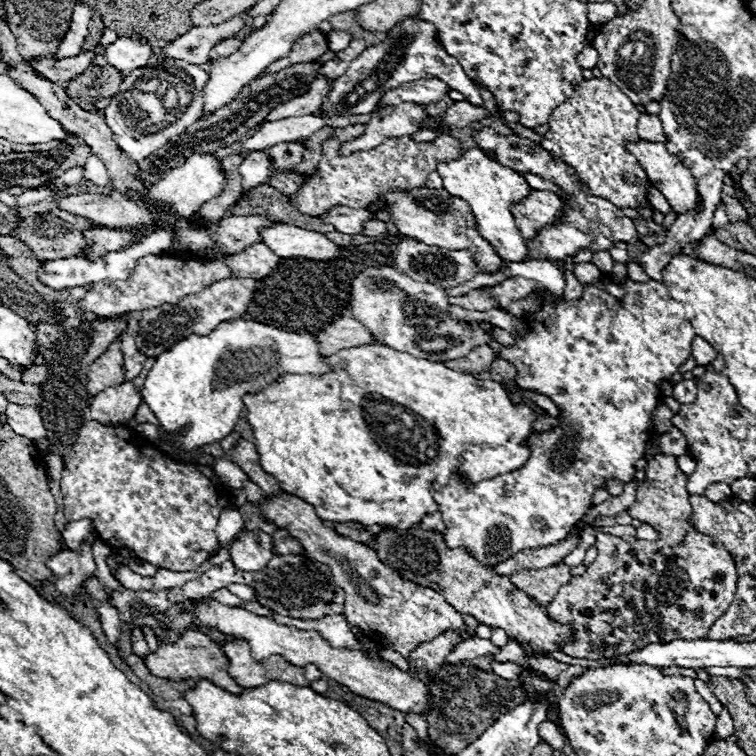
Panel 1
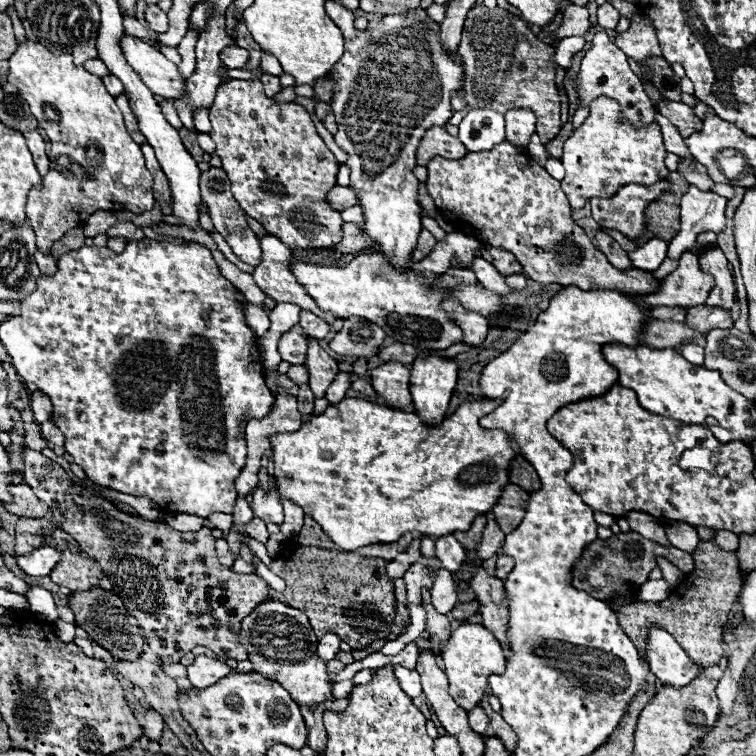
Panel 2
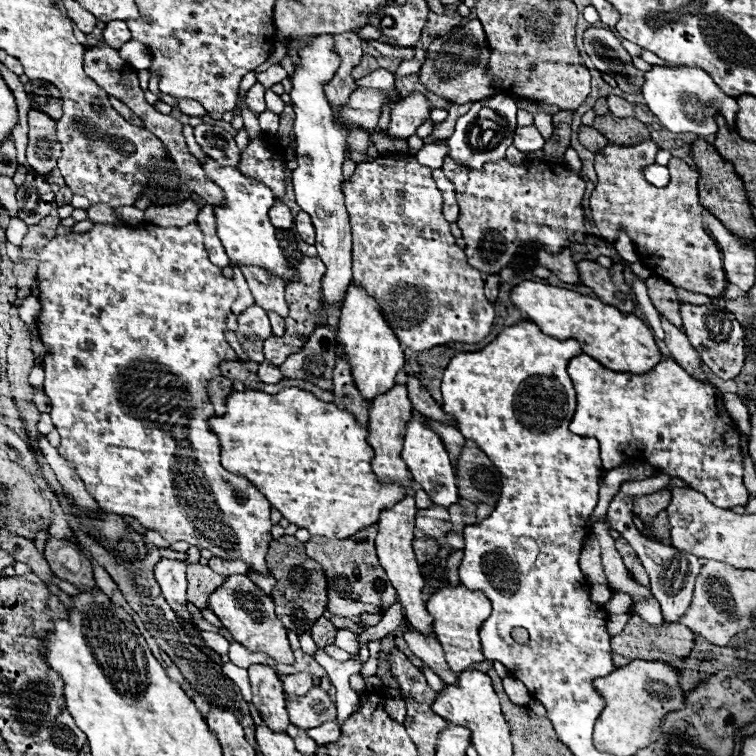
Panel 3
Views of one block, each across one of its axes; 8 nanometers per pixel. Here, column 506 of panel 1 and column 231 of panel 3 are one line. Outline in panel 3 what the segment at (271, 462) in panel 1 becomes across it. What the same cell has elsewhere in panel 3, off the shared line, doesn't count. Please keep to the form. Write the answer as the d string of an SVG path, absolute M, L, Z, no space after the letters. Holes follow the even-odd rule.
M284 388L278 394L256 390L232 392L226 400L226 408L224 416L212 416L208 422L220 440L222 466L228 472L248 478L270 500L272 508L280 510L290 524L306 528L312 536L350 538L376 524L382 510L398 504L402 496L406 498L404 486L378 480L370 466L372 448L366 442L364 426L336 404L322 402L300 388Z

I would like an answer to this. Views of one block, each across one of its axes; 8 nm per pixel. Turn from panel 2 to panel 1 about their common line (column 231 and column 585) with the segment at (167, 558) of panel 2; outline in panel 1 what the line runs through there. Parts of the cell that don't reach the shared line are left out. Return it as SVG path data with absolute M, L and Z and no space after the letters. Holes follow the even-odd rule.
M656 454L652 460L648 460L646 480L638 488L636 502L628 508L628 512L632 518L638 518L640 522L650 524L654 530L658 530L660 538L654 542L624 542L618 536L598 534L598 558L586 568L582 576L572 576L572 580L564 584L558 590L558 596L546 606L552 620L570 624L570 628L574 628L574 640L568 644L560 644L560 650L572 658L600 660L630 652L650 642L706 638L714 620L720 618L734 600L738 582L734 558L730 558L730 552L718 540L698 532L688 522L692 508L686 492L686 474L678 468L674 456Z

